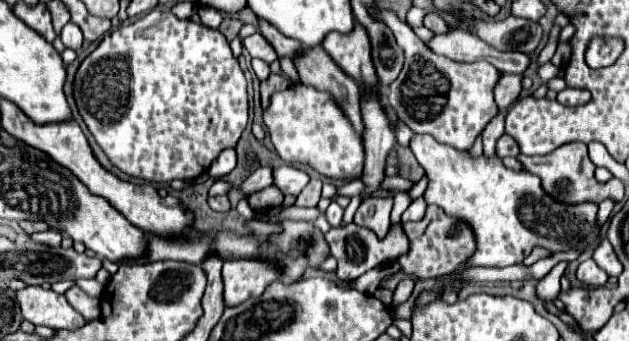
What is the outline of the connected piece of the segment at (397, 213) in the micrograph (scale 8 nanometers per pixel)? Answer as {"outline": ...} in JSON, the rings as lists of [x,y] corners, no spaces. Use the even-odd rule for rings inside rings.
{"outline":[[[406,191],[396,192],[393,198],[393,208],[390,215],[392,224],[401,222],[401,214],[408,208],[410,203],[411,199]]]}

